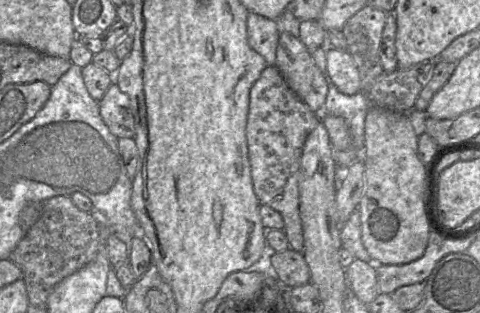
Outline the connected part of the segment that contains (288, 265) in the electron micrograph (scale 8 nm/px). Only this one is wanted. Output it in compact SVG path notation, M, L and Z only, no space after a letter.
M291 248L275 252L269 269L287 287L297 287L311 281L311 271L303 253Z

